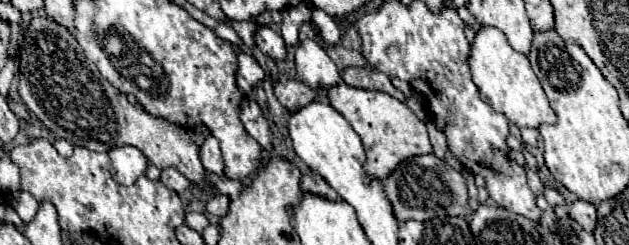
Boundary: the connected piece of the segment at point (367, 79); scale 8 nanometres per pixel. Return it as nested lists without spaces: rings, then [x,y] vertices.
[[[348,66],[344,68],[344,74],[342,74],[342,80],[348,84],[348,86],[354,86],[354,88],[364,88],[364,90],[380,90],[380,92],[386,92],[394,98],[398,98],[400,102],[406,100],[406,96],[396,90],[390,82],[390,78],[370,66],[362,66],[362,68],[354,68],[354,66]]]

